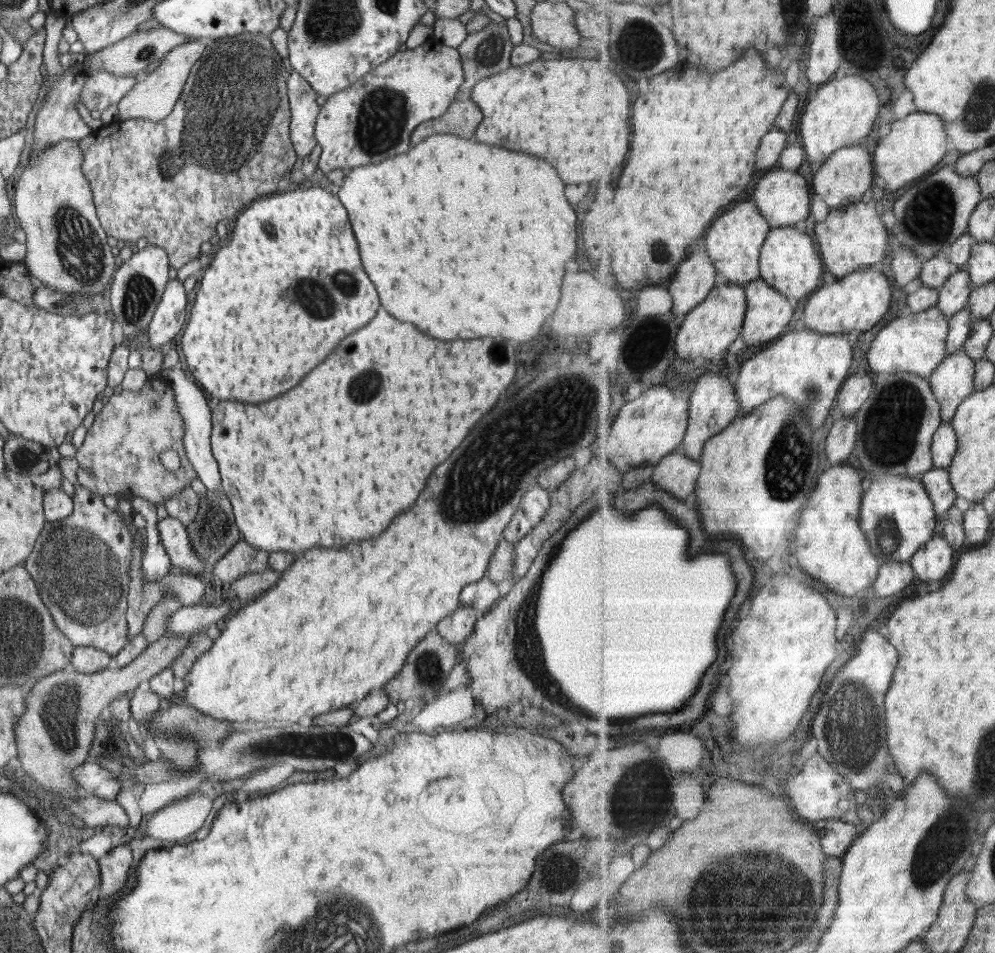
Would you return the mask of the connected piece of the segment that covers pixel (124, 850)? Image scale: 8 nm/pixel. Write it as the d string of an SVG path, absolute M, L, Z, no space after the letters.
M128 844L113 847L99 860L101 869L102 891L99 897L112 896L128 882L128 872L132 868L132 851Z

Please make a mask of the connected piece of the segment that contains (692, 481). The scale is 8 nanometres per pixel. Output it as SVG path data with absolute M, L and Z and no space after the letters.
M681 450L662 459L653 481L681 499L688 500L694 492L698 492L703 472L702 460L696 460Z

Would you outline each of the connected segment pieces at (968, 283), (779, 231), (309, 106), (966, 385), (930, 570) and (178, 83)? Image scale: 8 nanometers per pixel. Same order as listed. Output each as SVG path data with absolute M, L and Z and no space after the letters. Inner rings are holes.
M961 269L941 288L939 307L953 317L969 308L976 286L969 269Z
M803 225L780 226L773 229L763 248L762 267L763 277L793 301L816 293L826 282L823 253L816 248L814 238L805 233Z
M295 71L291 72L290 77L288 77L288 98L291 115L289 135L297 156L301 160L308 156L317 144L315 126L321 108L321 106L318 106L318 102L316 102L317 95L317 92L313 90L312 86L300 74Z
M961 349L950 353L939 370L928 378L943 404L945 422L953 422L960 405L977 392L976 375L977 359Z
M936 537L927 547L922 548L913 561L920 580L942 580L955 570L957 549L945 537Z
M191 39L184 45L176 46L174 51L170 51L160 62L160 66L150 74L142 75L120 103L120 120L147 119L148 121L162 121L172 113L172 107L176 105L178 96L182 94L182 88L188 81L190 69L194 62L200 60L204 48L208 42L206 40Z

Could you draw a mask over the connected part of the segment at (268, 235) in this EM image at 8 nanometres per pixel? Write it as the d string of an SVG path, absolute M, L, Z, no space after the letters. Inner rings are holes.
M314 186L294 191L289 188L253 200L237 216L236 225L228 238L230 238L228 244L216 252L200 280L200 289L190 312L190 320L187 321L186 328L184 328L181 345L184 356L186 356L185 369L189 374L192 372L194 378L198 380L198 384L206 392L210 392L214 398L238 400L238 402L266 402L266 400L294 388L312 368L316 368L328 354L334 352L334 348L340 344L340 340L344 340L346 336L350 336L352 332L356 332L364 324L368 324L376 316L376 310L380 308L380 300L378 300L378 294L376 294L372 282L368 280L368 276L362 268L358 244L356 244L356 238L354 238L354 232L350 226L347 210L337 195L332 194L329 189Z

